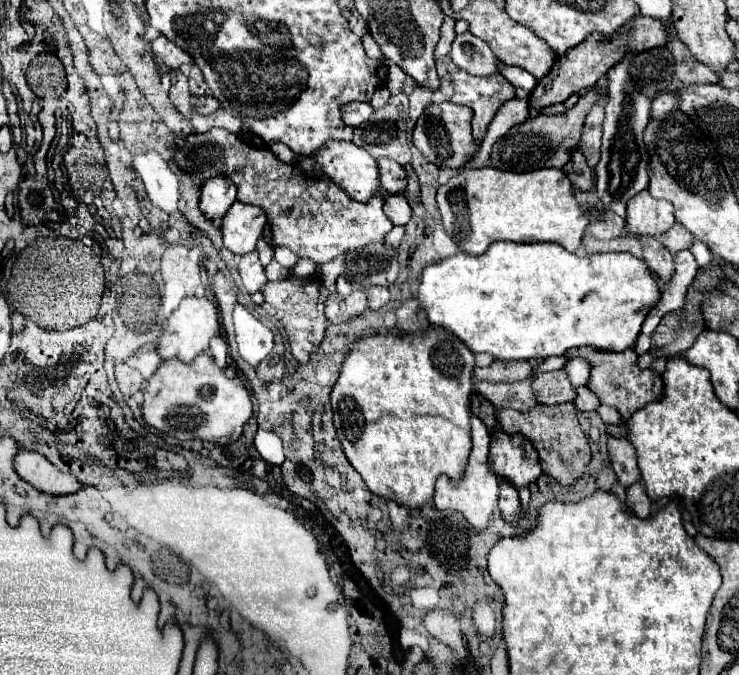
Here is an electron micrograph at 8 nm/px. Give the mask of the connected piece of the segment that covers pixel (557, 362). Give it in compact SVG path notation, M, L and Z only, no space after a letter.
M562 356L562 358L546 358L544 362L540 362L538 366L534 366L534 370L536 372L544 372L544 370L558 370L558 368L564 368L566 366L566 362L568 362L568 358L566 356Z

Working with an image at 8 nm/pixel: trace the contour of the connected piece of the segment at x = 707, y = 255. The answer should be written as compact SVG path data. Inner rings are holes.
M694 240L694 244L692 244L690 252L694 254L694 258L696 258L698 266L706 266L706 264L712 260L712 252L708 250L708 246L706 246L704 242L698 242L698 240Z

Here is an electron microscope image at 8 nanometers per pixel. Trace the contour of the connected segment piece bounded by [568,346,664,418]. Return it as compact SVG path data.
M582 348L582 350L570 350L568 352L570 358L582 356L592 364L592 372L590 372L590 384L588 388L600 398L602 404L608 406L616 406L618 412L622 414L622 418L630 418L636 410L640 410L642 406L660 400L662 392L664 392L664 382L658 374L650 372L650 370L640 370L636 366L636 352L634 348L624 350L620 354L610 354L610 352L598 352L594 348Z

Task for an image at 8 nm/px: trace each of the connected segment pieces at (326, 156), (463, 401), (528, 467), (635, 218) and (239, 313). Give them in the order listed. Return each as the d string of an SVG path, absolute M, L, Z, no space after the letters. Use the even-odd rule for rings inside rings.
M326 142L314 156L314 162L328 178L340 184L350 198L358 202L368 202L368 198L380 186L376 160L352 142Z
M428 326L426 332L416 334L384 332L354 342L342 362L340 378L332 390L332 410L344 454L360 472L372 494L396 500L408 508L418 508L432 498L440 474L448 474L452 480L458 480L464 474L472 448L472 370L474 354L470 348L460 338L438 326ZM434 408L440 408L440 416L432 414Z
M498 426L492 434L490 460L492 470L500 478L510 478L518 488L528 486L542 474L534 444L520 434L508 434Z
M642 190L628 202L628 226L632 236L654 234L658 238L676 222L674 206L666 200L656 200L648 190Z
M236 304L234 308L236 342L242 358L250 366L258 366L274 348L274 334L264 326L246 306Z

